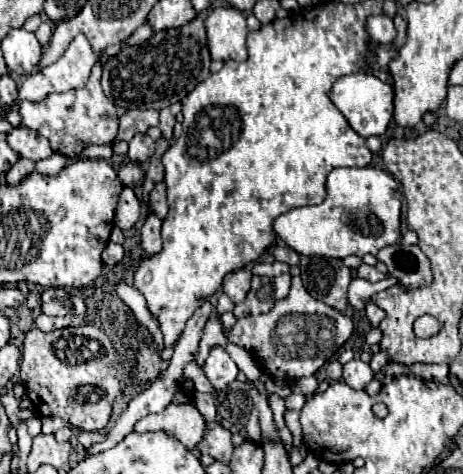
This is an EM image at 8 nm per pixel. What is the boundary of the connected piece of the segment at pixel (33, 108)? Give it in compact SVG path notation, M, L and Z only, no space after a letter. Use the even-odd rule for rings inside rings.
M101 62L93 68L89 82L81 90L71 90L65 94L49 94L41 102L21 100L19 116L21 124L31 130L37 130L51 142L53 152L63 154L67 158L77 158L85 148L95 144L113 144L119 130L119 116L115 106L105 98L101 90Z

